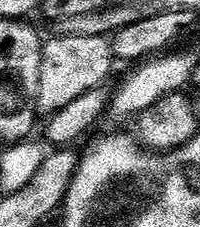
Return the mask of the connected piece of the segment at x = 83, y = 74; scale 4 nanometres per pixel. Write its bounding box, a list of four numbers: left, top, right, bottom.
[37,35,112,115]

